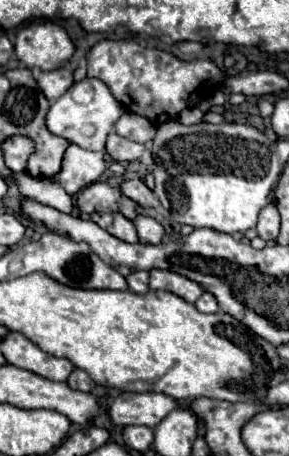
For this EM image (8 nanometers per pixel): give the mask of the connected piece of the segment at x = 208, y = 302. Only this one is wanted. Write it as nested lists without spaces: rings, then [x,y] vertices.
[[[205,292],[197,302],[195,306],[201,310],[201,312],[219,312],[219,306],[217,306],[217,300],[213,298],[213,294]]]

